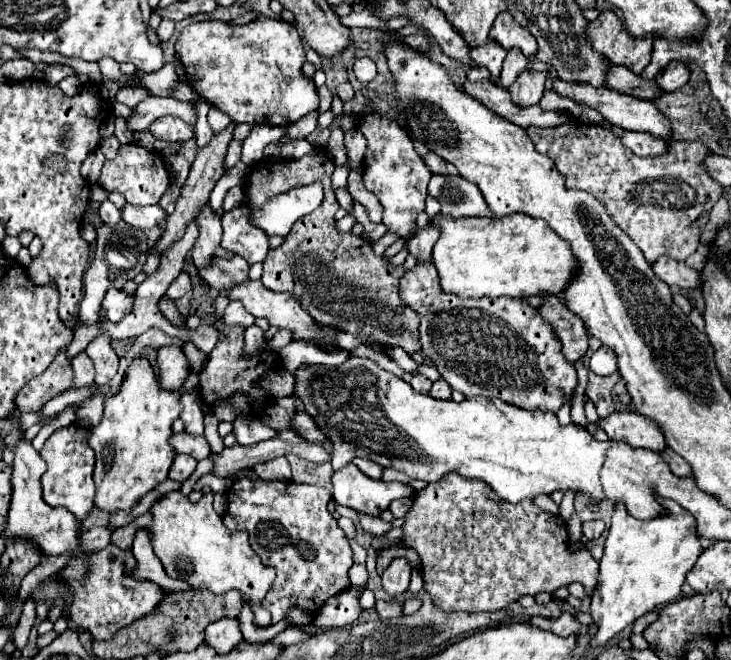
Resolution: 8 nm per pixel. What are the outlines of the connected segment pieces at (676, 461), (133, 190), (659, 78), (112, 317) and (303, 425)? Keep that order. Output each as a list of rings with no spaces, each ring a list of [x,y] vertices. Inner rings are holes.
[[[666,449],[666,451],[662,453],[662,457],[664,457],[664,461],[670,465],[670,471],[672,471],[676,477],[692,477],[692,467],[690,467],[680,455],[676,455],[672,449]]]
[[[136,143],[120,145],[118,155],[112,161],[106,161],[100,175],[100,185],[106,191],[116,191],[126,197],[130,205],[156,205],[162,193],[170,187],[170,177],[164,165],[164,157],[160,153],[148,151]]]
[[[670,61],[658,75],[656,75],[656,83],[664,89],[664,91],[676,91],[682,85],[688,83],[688,67],[682,61]]]
[[[110,287],[106,291],[106,297],[104,297],[104,311],[106,311],[106,317],[108,321],[120,321],[122,317],[126,317],[130,311],[132,311],[132,303],[134,303],[134,293],[128,293],[124,289],[116,289],[116,287]]]
[[[298,411],[298,413],[294,415],[292,423],[294,423],[296,431],[298,431],[306,441],[310,441],[310,443],[318,443],[318,445],[326,441],[326,435],[316,427],[316,423],[312,421],[312,417],[308,417],[308,413]]]

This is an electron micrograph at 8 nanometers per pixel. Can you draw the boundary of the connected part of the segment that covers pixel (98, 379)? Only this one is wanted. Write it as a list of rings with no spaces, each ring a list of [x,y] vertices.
[[[106,331],[96,335],[88,343],[86,353],[94,361],[94,367],[96,367],[94,383],[96,385],[106,385],[116,375],[116,371],[118,371],[118,355],[110,347],[110,335]]]

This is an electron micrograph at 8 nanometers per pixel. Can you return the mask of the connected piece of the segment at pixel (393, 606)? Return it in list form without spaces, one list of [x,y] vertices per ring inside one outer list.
[[[376,601],[376,609],[382,619],[392,619],[402,615],[402,603],[398,601]]]

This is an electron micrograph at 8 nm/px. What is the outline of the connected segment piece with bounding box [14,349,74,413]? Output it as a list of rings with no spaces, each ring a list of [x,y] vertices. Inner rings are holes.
[[[62,349],[56,359],[52,361],[52,365],[38,375],[38,379],[30,379],[26,383],[26,387],[22,387],[16,395],[16,409],[20,413],[38,413],[42,411],[42,407],[56,395],[66,393],[68,389],[74,387],[72,383],[74,371],[72,365],[66,357],[66,349]]]

